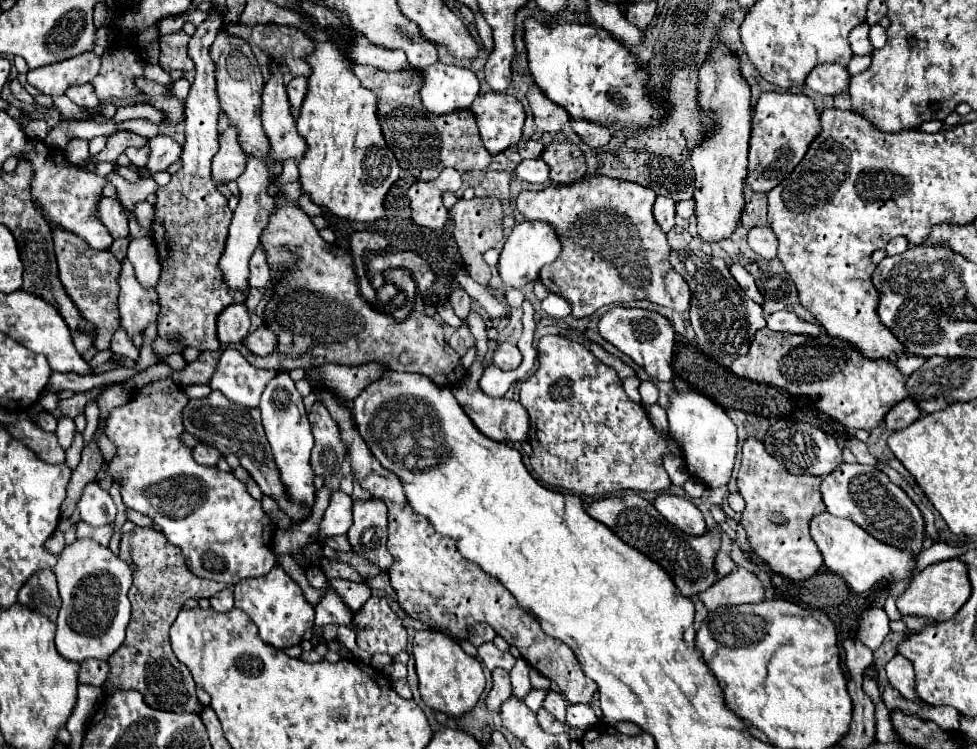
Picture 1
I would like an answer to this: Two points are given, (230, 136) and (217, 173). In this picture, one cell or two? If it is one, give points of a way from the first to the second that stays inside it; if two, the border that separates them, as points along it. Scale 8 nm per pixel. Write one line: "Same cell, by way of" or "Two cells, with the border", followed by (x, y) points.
Same cell, by way of (222, 154)

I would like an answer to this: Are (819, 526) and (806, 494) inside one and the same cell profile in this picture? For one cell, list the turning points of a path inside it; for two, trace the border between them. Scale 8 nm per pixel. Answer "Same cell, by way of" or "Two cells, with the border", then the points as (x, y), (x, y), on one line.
Two cells, with the border (824, 567), (822, 552), (818, 549), (810, 535), (809, 524), (814, 515), (819, 515), (825, 510)

